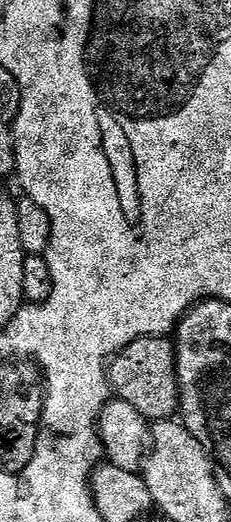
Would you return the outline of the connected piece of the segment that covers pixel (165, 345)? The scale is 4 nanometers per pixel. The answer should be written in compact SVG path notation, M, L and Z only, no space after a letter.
M167 337L133 340L110 360L106 368L109 387L118 398L129 401L149 421L167 421L179 409L179 382L175 372L175 345Z

